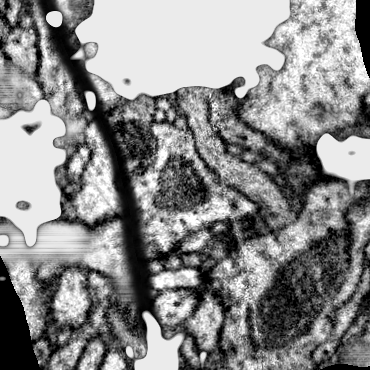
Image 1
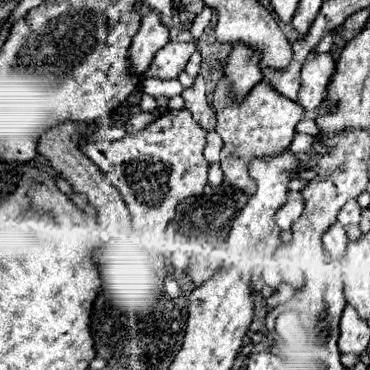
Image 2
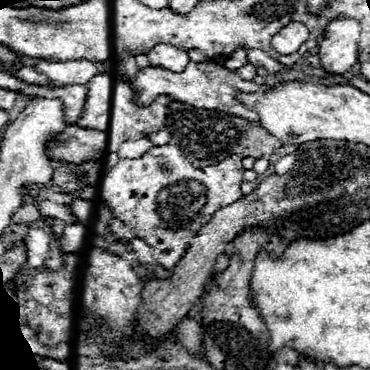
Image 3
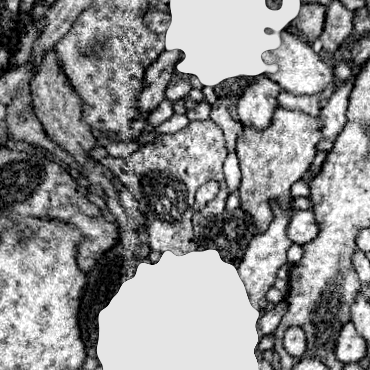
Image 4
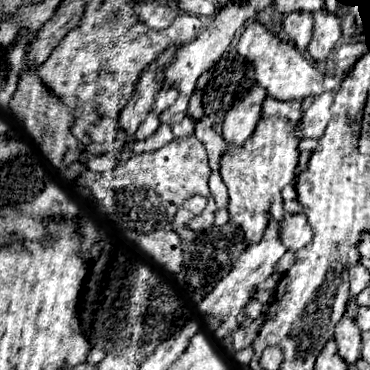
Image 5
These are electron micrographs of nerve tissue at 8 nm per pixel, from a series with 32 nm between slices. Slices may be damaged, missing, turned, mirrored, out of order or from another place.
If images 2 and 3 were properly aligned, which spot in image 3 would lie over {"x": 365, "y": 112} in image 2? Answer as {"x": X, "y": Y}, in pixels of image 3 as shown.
{"x": 82, "y": 14}

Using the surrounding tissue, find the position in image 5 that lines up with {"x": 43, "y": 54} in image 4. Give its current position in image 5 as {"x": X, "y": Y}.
{"x": 21, "y": 82}

